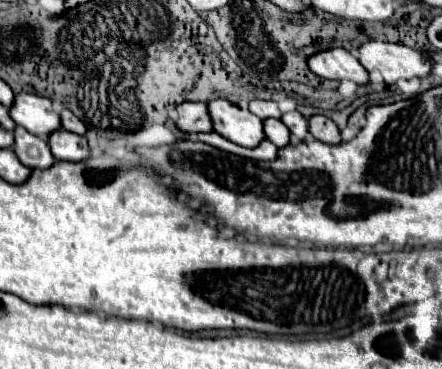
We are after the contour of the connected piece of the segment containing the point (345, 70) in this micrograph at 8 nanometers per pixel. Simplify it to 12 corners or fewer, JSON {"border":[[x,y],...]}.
{"border":[[340,47],[312,55],[318,77],[368,83],[368,71]]}

